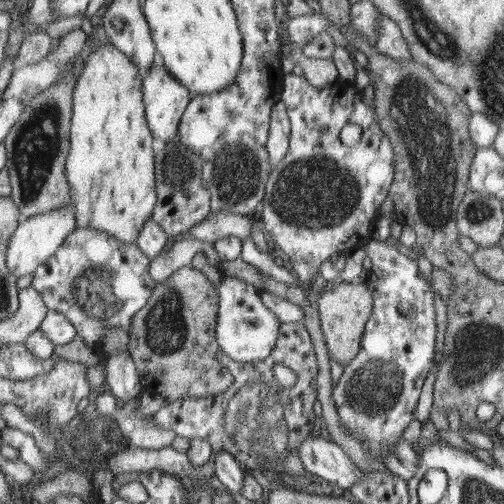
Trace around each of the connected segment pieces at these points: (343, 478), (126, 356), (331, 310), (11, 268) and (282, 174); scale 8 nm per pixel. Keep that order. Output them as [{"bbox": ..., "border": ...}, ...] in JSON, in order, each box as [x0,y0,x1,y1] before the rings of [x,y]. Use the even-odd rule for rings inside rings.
[{"bbox":[298,437,364,490],"border":[[[306,437],[300,443],[298,456],[305,471],[327,480],[330,486],[350,490],[352,483],[362,481],[364,472],[344,453],[342,448],[324,437]]]},{"bbox":[106,351,144,406],"border":[[[118,351],[118,353],[107,355],[106,358],[107,391],[113,394],[118,405],[124,406],[130,399],[139,398],[144,388],[130,351]]]},{"bbox":[318,280,373,367],"border":[[[358,280],[352,283],[331,283],[318,300],[318,314],[329,358],[346,367],[360,352],[360,345],[367,320],[373,310],[372,292]]]},{"bbox":[7,203,76,279],"border":[[[73,203],[62,210],[52,210],[46,214],[22,219],[7,248],[7,270],[16,279],[33,275],[42,264],[47,263],[59,251],[60,246],[74,230],[76,230],[76,216],[74,216]]]},{"bbox":[257,71,394,288],"border":[[[284,71],[281,92],[279,93],[279,100],[284,103],[286,107],[286,115],[290,119],[290,140],[289,147],[286,156],[278,163],[278,166],[272,170],[267,180],[266,186],[266,199],[263,201],[263,206],[257,212],[260,214],[262,223],[266,230],[266,235],[269,241],[273,245],[274,251],[280,251],[282,255],[286,256],[293,266],[294,273],[299,277],[299,281],[304,282],[304,287],[310,288],[310,284],[314,282],[315,273],[319,273],[319,267],[323,262],[332,258],[336,253],[347,254],[351,250],[360,248],[360,246],[366,246],[373,235],[373,230],[376,224],[376,220],[379,217],[379,209],[384,202],[384,198],[389,194],[389,188],[391,187],[394,178],[394,148],[390,139],[386,136],[386,133],[382,131],[378,121],[376,120],[375,110],[373,107],[366,105],[360,100],[361,89],[357,87],[350,87],[347,90],[340,90],[334,94],[334,90],[330,91],[329,87],[319,89],[312,86],[304,76],[296,75],[292,72]],[[346,124],[354,124],[360,128],[360,140],[356,144],[344,144],[340,138],[342,134],[342,128]]]}]

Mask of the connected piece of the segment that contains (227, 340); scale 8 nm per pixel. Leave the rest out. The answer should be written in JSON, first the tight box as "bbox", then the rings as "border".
{"bbox":[216,276,280,363],"border":[[[222,276],[219,286],[219,327],[216,338],[221,353],[231,356],[238,363],[262,363],[275,350],[279,340],[280,321],[262,303],[261,294],[251,283],[239,280],[238,277]]]}

